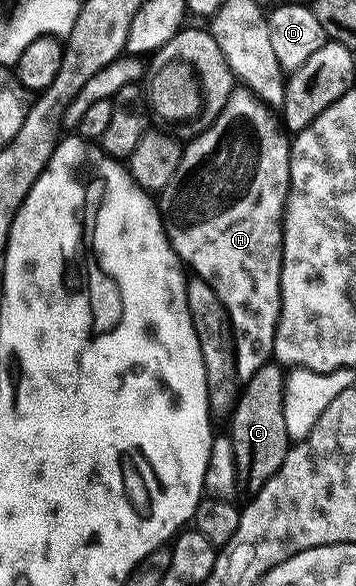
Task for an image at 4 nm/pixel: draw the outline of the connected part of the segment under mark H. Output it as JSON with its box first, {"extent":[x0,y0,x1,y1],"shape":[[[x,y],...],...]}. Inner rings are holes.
{"extent":[159,89,291,381],"shape":[[[248,89],[234,90],[233,96],[227,101],[227,105],[215,117],[213,124],[204,131],[194,134],[193,139],[188,144],[184,144],[181,160],[167,185],[159,193],[159,210],[163,216],[165,224],[165,236],[169,238],[169,243],[177,258],[182,264],[193,266],[192,274],[198,279],[207,281],[211,289],[223,301],[223,305],[229,314],[229,325],[233,328],[233,338],[235,340],[235,350],[237,353],[237,377],[244,381],[250,379],[258,369],[273,359],[273,342],[277,332],[277,323],[281,319],[281,240],[283,238],[283,220],[285,218],[285,198],[289,196],[289,149],[291,139],[283,130],[282,124],[273,115],[266,104],[262,103],[252,91]]]}

